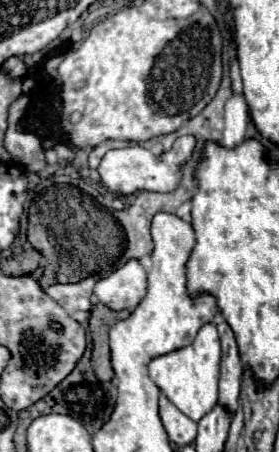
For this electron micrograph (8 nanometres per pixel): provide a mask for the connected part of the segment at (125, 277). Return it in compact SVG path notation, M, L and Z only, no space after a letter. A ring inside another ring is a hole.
M129 259L123 267L97 281L95 285L97 299L115 311L133 311L135 305L139 305L139 301L145 297L145 293L147 277L143 265L137 259Z

